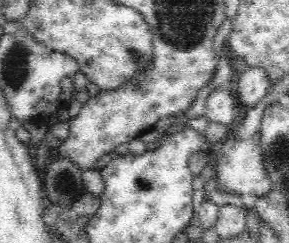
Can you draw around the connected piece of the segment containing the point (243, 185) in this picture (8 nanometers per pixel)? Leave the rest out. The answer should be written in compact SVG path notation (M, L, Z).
M260 132L247 140L238 139L238 136L234 140L223 140L216 148L212 165L216 167L218 191L223 195L232 194L242 197L245 194L254 194L254 196L262 197L266 196L272 188L264 167L264 159L262 159Z

